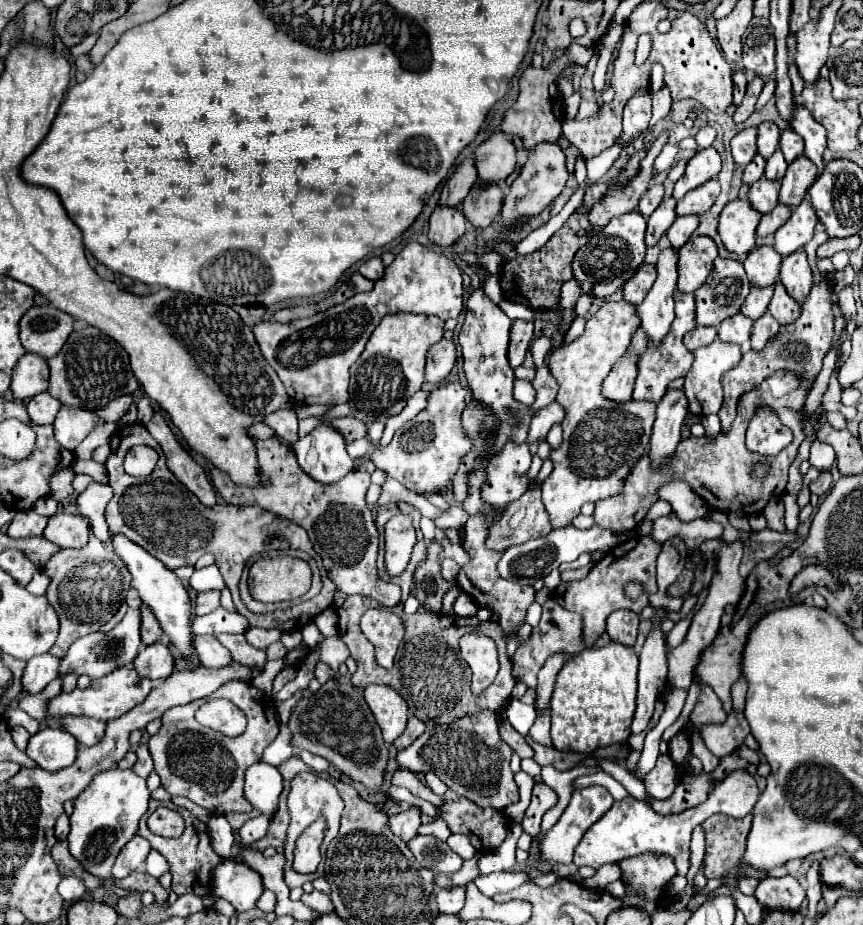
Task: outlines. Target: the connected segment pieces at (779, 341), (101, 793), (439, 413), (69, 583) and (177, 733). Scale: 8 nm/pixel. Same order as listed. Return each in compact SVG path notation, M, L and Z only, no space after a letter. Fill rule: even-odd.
M821 280L819 284L811 286L807 300L801 304L801 316L793 324L781 326L779 332L765 344L765 350L761 350L761 352L747 350L743 354L741 362L721 376L721 384L723 384L723 406L719 410L721 430L729 432L729 426L735 420L735 408L737 408L739 396L743 392L757 388L773 372L789 370L789 372L795 372L797 378L813 382L817 378L817 374L821 372L821 360L823 360L825 352L833 344L833 334L835 334L835 314L833 314L831 290L829 290L829 282Z
M107 770L93 778L93 782L77 796L75 810L69 818L71 832L69 832L69 852L85 870L97 876L103 882L107 892L114 892L119 897L127 896L126 890L117 889L115 878L111 874L113 862L119 850L135 836L141 816L147 812L149 790L145 780L139 778L133 770Z
M441 382L427 396L427 406L399 428L393 440L387 446L375 446L369 438L351 442L347 452L351 458L369 456L371 462L383 470L387 476L399 480L409 490L417 494L433 494L445 486L451 486L451 480L457 472L459 458L471 450L469 438L461 430L461 412L465 408L465 390L459 382Z
M91 536L89 542L79 550L65 548L53 554L53 558L49 558L49 562L45 564L43 572L51 580L45 596L61 622L59 638L49 650L57 658L65 658L65 650L69 650L69 646L77 638L97 632L99 624L107 622L113 614L117 614L127 590L131 588L131 574L125 562L95 536Z
M227 682L225 686L221 686L219 692L203 700L169 708L163 714L161 722L161 730L155 736L151 736L147 746L155 762L155 772L161 778L161 786L171 796L185 796L191 802L211 810L215 816L253 810L253 806L249 806L249 802L243 796L243 774L247 766L261 760L263 750L279 734L279 722L275 718L275 706L271 696L263 694L249 682ZM213 698L227 698L245 712L247 730L241 736L229 738L225 734L201 726L195 720L197 708Z

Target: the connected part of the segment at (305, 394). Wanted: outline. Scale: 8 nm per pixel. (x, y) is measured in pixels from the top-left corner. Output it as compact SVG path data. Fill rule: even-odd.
M409 242L395 256L393 264L385 268L383 278L375 282L371 292L355 294L325 312L289 324L259 322L253 326L253 334L265 360L285 384L291 402L345 404L349 400L349 368L365 350L365 344L381 318L395 312L423 312L439 316L441 320L457 318L463 308L461 282L461 270L451 258L437 254L419 242Z

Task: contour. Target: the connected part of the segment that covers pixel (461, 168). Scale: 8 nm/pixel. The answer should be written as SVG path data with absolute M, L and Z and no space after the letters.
M465 158L457 166L453 176L443 184L441 204L447 204L447 206L461 204L461 200L467 196L469 188L475 184L475 178L477 178L477 170L473 164L473 158Z

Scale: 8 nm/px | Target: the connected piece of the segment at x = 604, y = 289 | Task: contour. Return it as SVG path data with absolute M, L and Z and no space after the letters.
M639 210L613 218L599 234L595 234L583 250L579 248L573 260L573 274L581 282L583 292L591 292L595 296L609 296L617 288L621 288L627 278L635 274L635 270L643 264L645 258L645 218Z

